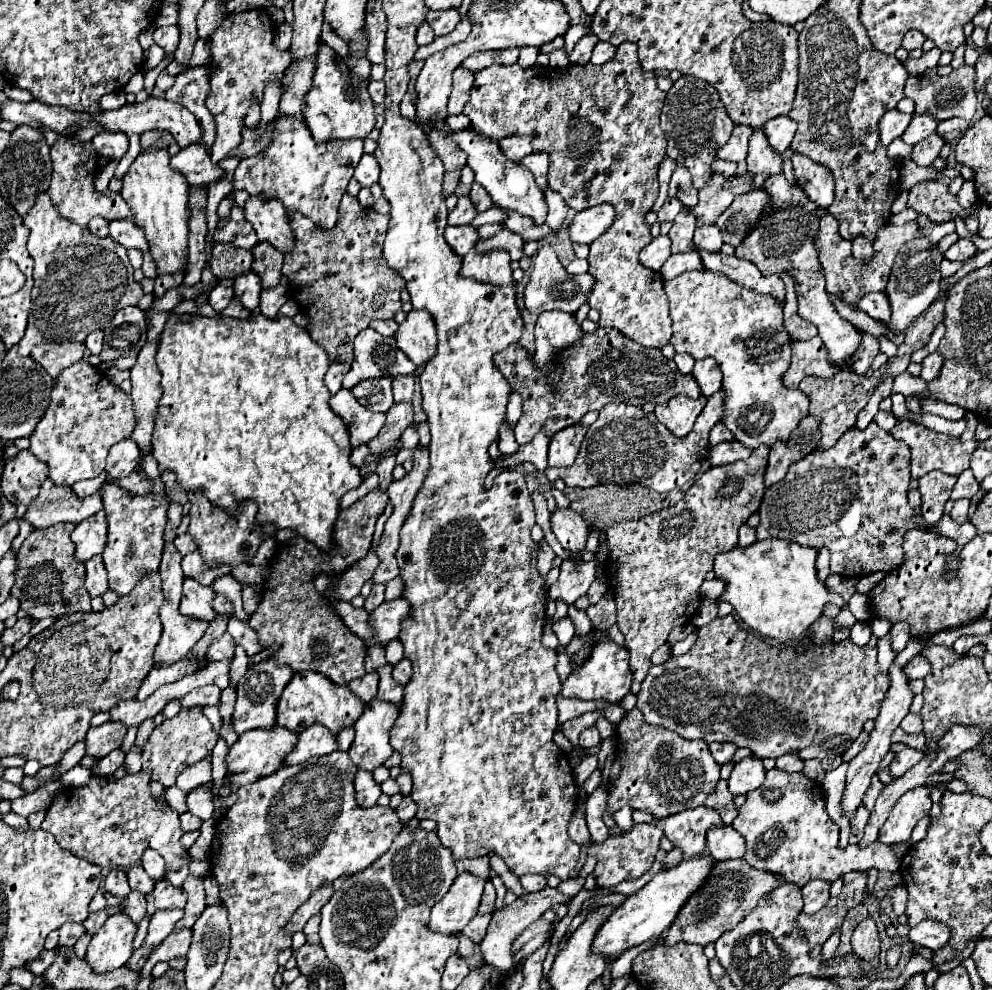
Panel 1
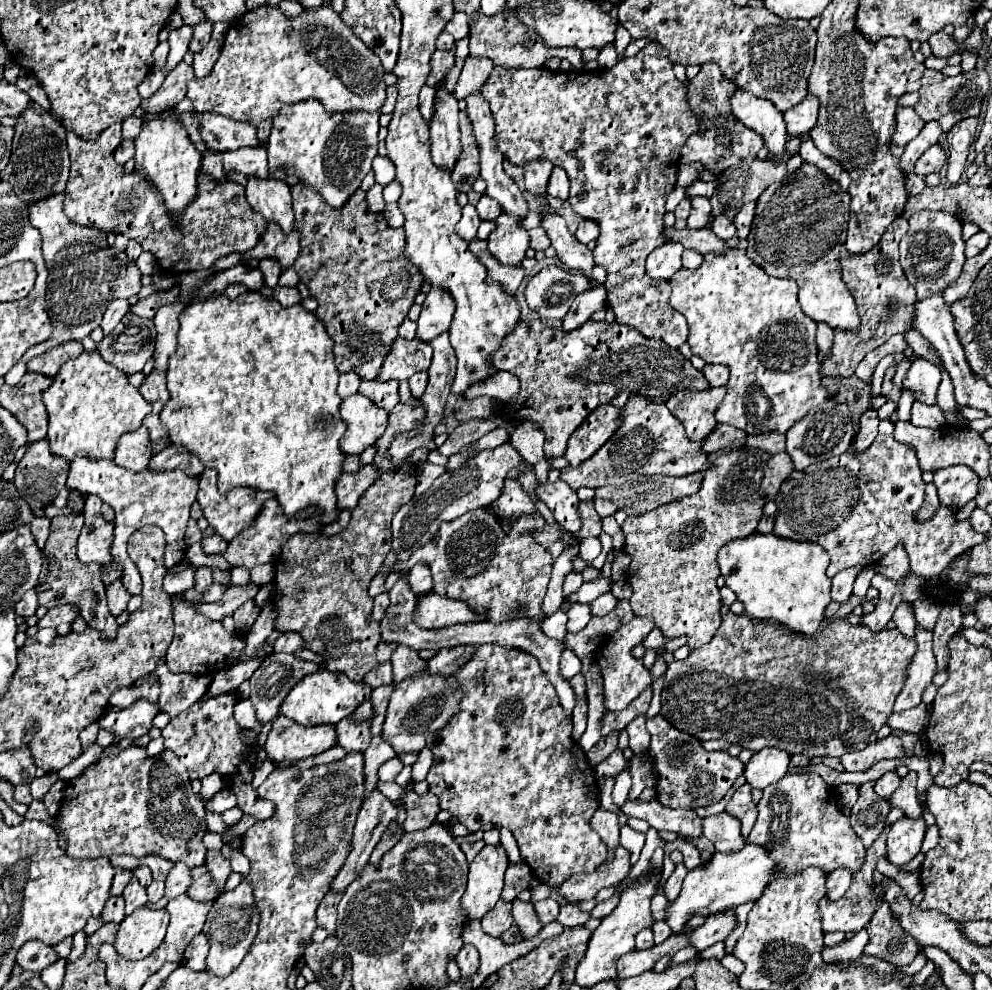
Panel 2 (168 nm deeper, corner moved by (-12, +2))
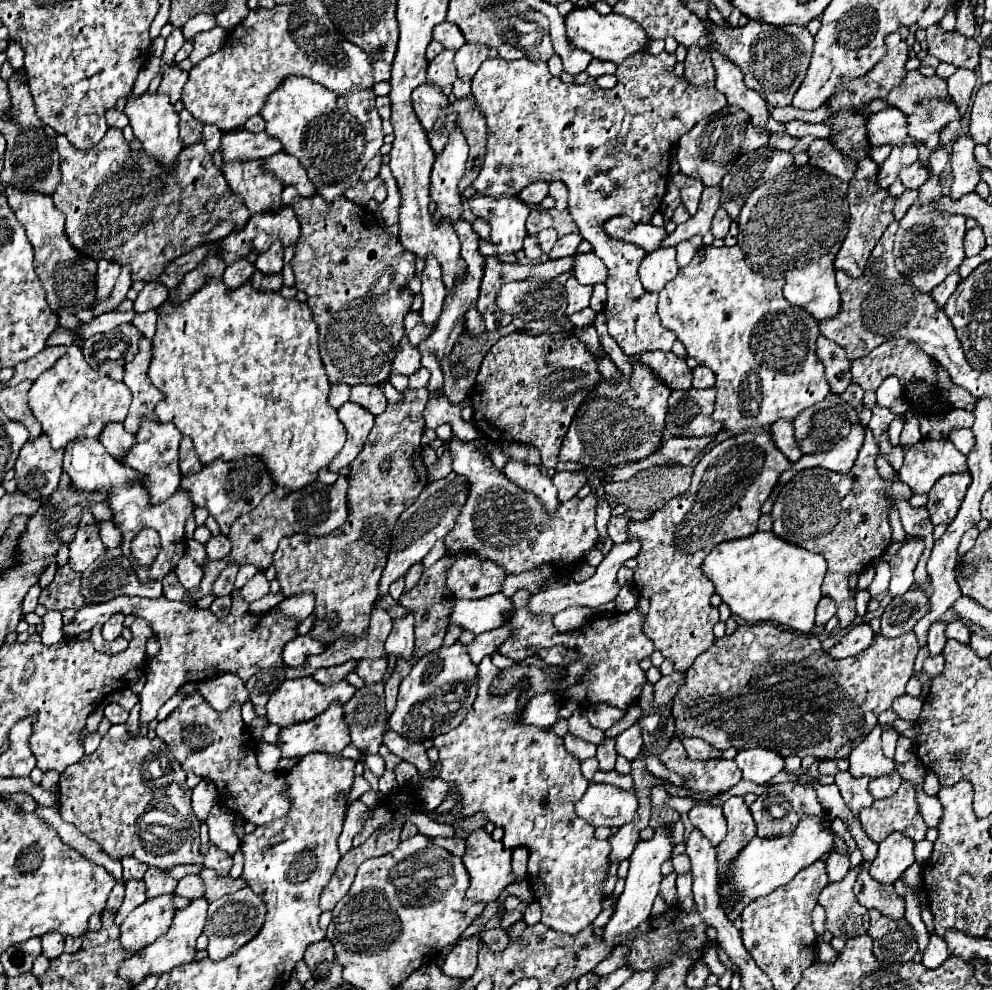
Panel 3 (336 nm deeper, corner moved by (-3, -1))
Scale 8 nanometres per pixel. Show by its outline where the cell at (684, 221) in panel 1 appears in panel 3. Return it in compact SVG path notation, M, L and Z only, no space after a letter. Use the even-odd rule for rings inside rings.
M690 180L688 186L684 186L684 188L680 190L680 194L682 194L682 204L686 206L686 210L688 210L690 216L694 216L696 210L698 210L698 202L700 202L702 190L704 190L704 184L702 184L700 180Z

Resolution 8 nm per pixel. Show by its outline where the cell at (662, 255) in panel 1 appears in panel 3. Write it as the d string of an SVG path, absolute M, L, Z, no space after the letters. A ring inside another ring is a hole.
M660 248L652 254L646 254L646 258L640 264L640 282L648 292L660 292L666 282L670 282L678 274L676 264L676 250L674 248Z

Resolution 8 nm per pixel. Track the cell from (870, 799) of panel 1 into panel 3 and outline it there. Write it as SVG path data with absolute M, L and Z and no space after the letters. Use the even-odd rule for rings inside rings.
M892 772L888 776L882 776L882 778L874 778L870 780L870 786L868 786L868 792L874 796L874 798L884 798L884 796L892 796L902 784L902 778L898 772Z

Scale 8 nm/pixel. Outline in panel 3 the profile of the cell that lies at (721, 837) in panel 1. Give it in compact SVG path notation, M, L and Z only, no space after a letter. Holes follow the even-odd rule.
M694 806L688 816L694 828L698 828L712 842L712 846L718 846L726 838L726 820L718 806Z

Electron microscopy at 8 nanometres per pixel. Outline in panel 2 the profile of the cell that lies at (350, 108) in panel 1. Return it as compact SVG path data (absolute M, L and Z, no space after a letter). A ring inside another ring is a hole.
M263 5L259 9L247 11L243 19L231 23L221 55L213 65L213 71L205 79L193 79L187 83L187 97L193 101L195 111L217 113L237 121L253 123L255 127L263 119L271 119L287 103L297 103L305 99L319 99L329 113L347 113L363 109L369 113L379 113L385 101L385 81L383 67L377 55L341 21L333 7L303 9L297 17L287 17L279 7Z

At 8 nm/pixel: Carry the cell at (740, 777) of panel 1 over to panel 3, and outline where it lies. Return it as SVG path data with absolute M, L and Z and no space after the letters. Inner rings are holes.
M764 748L740 750L736 756L736 764L742 770L742 778L754 784L770 782L784 768L784 760L780 758L780 754Z

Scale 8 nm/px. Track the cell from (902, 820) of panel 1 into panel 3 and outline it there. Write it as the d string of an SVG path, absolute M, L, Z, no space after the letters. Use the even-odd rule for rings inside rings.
M890 832L878 846L878 856L870 866L872 878L892 884L914 862L914 840L902 832Z

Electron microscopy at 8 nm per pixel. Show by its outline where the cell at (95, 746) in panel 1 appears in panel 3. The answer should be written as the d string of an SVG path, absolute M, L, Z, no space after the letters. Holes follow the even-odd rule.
M242 566L236 576L232 591L232 610L228 618L216 618L208 608L202 610L192 602L174 602L166 596L160 598L140 598L140 596L120 596L112 602L104 604L88 604L78 610L62 610L64 634L74 638L80 632L88 632L94 624L104 624L114 612L134 614L148 620L152 630L156 630L156 638L160 642L160 654L150 662L146 670L146 686L140 692L140 722L148 724L156 718L158 708L168 702L176 690L186 682L202 682L204 678L212 678L220 672L230 672L240 676L244 682L250 680L262 668L282 664L282 648L284 642L292 640L296 620L280 618L278 614L252 614L248 612L248 604L238 596L238 588L242 588L254 574L256 566Z

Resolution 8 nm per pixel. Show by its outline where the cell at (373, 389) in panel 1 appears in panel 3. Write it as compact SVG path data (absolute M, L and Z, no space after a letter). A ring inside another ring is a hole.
M366 384L352 386L350 400L356 402L356 404L360 404L360 406L366 406L374 416L378 416L380 412L384 412L386 404L388 404L380 386L366 386Z

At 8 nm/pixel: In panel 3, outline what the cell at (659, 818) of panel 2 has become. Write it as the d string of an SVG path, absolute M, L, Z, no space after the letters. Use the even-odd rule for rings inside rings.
M590 782L586 794L576 804L576 814L592 826L624 826L634 820L638 810L638 798L634 792L626 792L612 784Z

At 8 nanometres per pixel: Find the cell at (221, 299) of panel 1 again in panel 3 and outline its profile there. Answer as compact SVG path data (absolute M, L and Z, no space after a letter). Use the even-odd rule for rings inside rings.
M238 260L226 268L222 282L228 290L236 290L248 282L248 278L252 276L252 270L254 270L254 266L248 260Z

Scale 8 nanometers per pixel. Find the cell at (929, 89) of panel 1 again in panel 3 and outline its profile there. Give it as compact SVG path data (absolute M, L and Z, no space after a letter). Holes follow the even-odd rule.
M918 70L908 72L908 78L906 78L904 86L898 86L896 90L892 90L892 94L888 94L886 100L908 116L908 134L910 134L910 138L916 140L916 142L922 142L928 148L938 148L938 134L940 134L940 130L948 122L960 118L958 106L952 100L952 96L948 94L946 80L942 80L936 74L926 78Z

